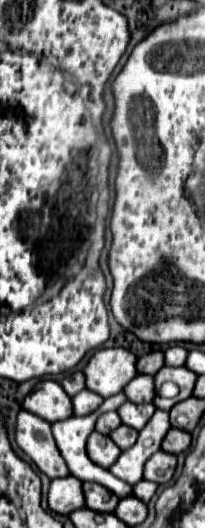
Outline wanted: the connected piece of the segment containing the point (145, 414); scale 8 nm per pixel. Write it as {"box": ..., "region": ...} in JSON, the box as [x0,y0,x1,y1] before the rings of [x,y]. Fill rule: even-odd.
{"box":[117,401,155,431],"region":[[[127,401],[127,403],[123,403],[123,407],[119,407],[117,413],[125,425],[131,425],[133,429],[141,431],[147,425],[147,421],[153,417],[155,407],[153,405],[137,405],[137,403]]]}

